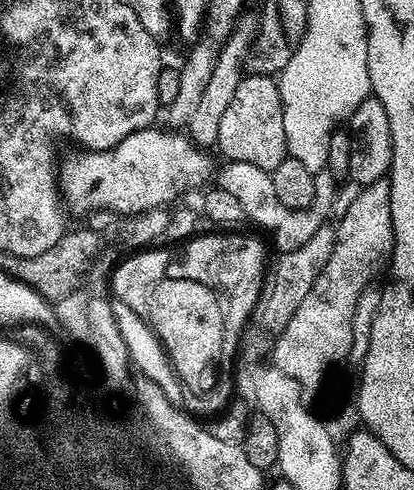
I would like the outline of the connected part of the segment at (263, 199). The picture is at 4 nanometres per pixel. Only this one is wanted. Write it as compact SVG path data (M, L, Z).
M225 161L224 165L218 172L216 172L214 181L217 189L220 189L224 192L231 193L237 201L239 201L242 208L243 215L258 224L262 228L270 230L274 242L279 249L279 253L286 253L288 251L295 251L296 248L300 248L302 244L306 244L308 240L312 238L319 231L320 227L324 226L327 223L327 218L332 210L332 204L334 198L338 196L338 186L318 186L315 190L314 200L308 207L300 209L292 209L284 202L280 201L274 187L274 182L272 175L269 171L260 169L254 164L241 163L240 161Z

